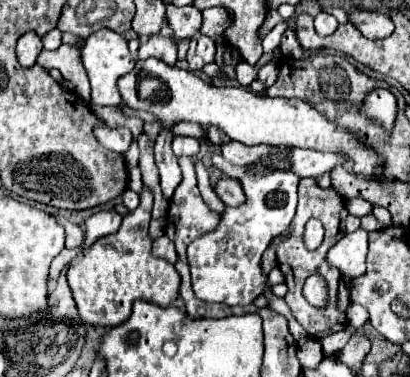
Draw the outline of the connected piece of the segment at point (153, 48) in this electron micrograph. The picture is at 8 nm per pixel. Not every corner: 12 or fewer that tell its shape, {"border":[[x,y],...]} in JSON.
{"border":[[150,37],[138,49],[138,59],[156,57],[176,63],[176,41]]}

